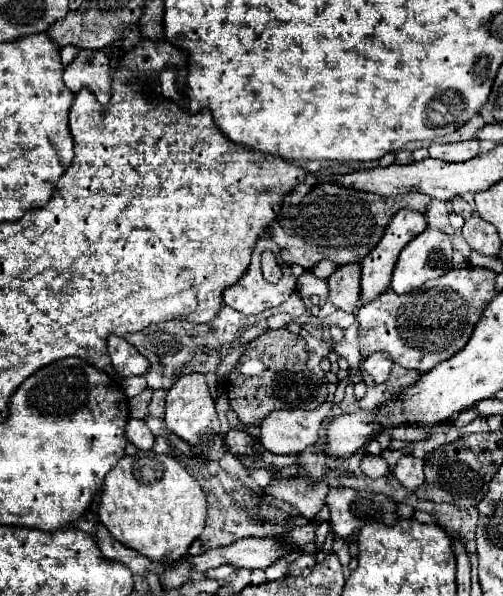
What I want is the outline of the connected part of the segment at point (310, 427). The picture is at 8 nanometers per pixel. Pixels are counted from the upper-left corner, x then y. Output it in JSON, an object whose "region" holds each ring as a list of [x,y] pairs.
{"region":[[[332,402],[316,410],[276,410],[262,422],[260,442],[274,454],[300,454],[320,440],[320,428],[332,414]]]}

